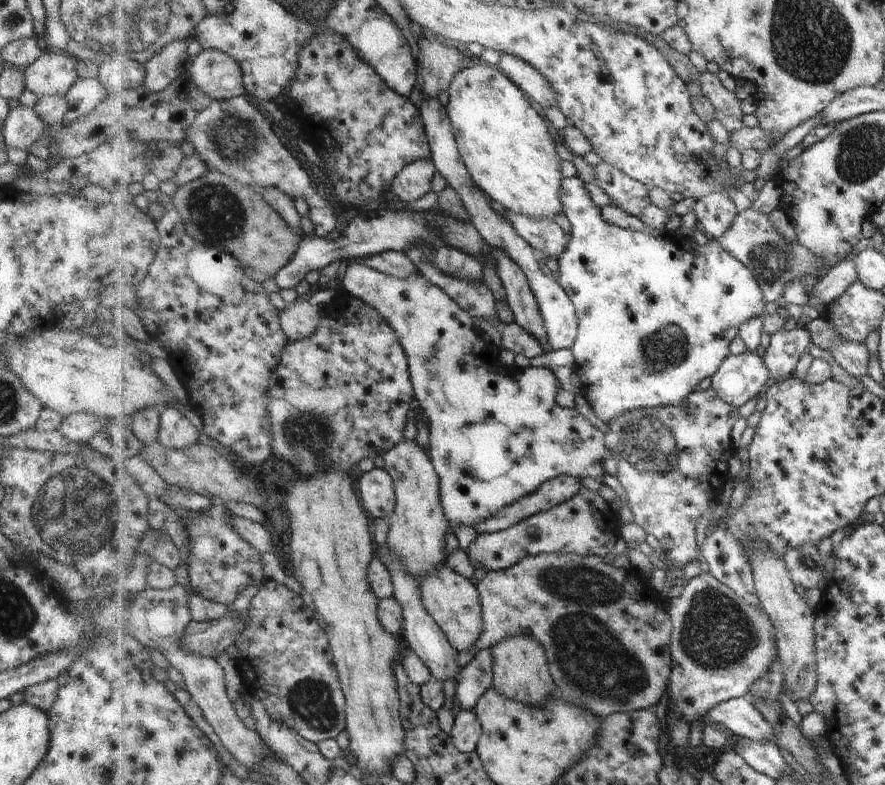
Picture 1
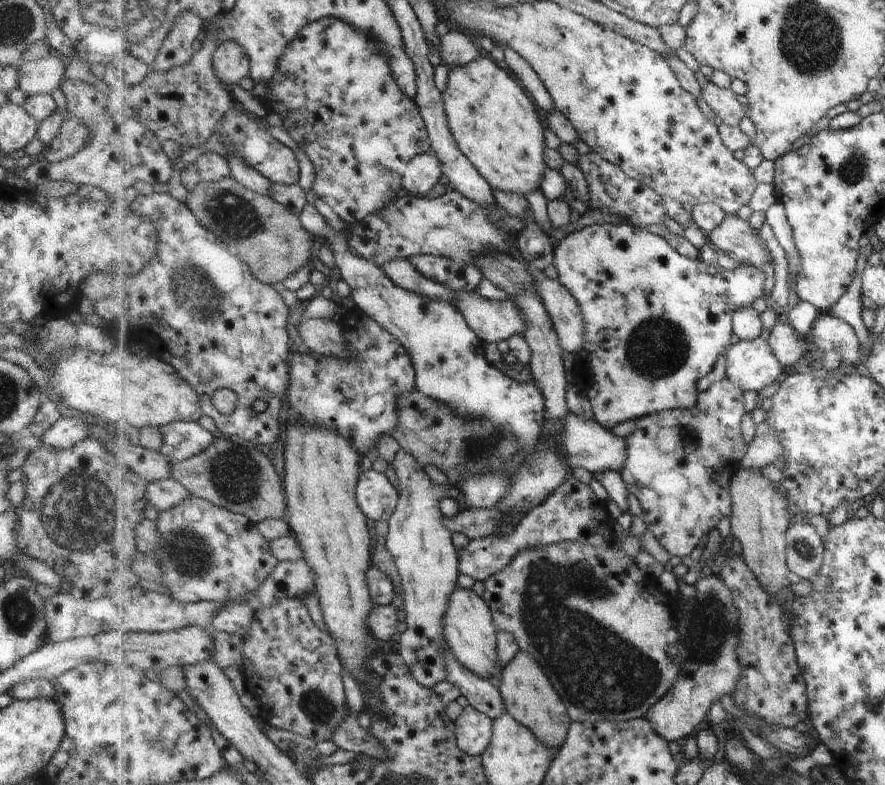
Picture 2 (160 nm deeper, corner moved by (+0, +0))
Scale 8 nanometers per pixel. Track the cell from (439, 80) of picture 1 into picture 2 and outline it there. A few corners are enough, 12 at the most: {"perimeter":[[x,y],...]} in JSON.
{"perimeter":[[455,28],[439,54],[449,70],[481,56],[473,40]]}

